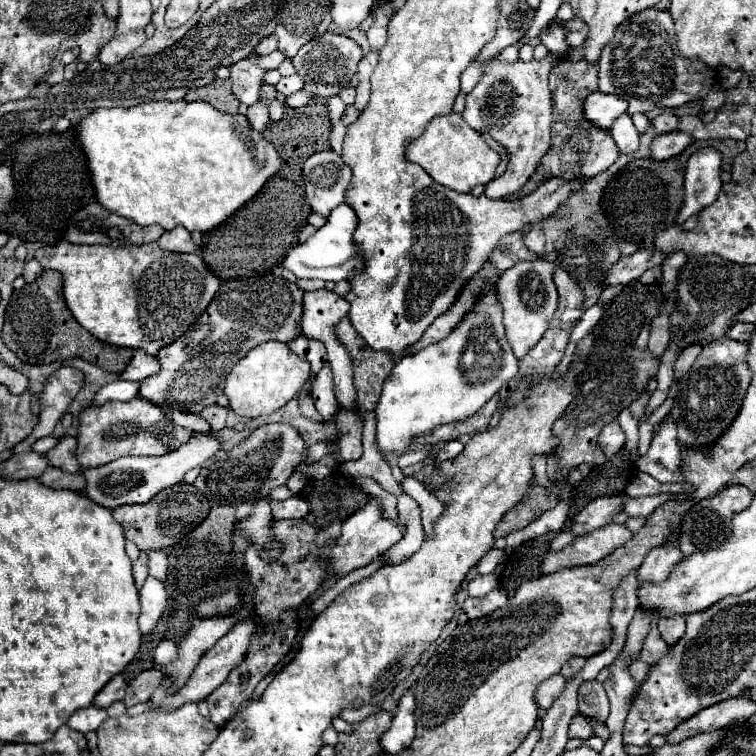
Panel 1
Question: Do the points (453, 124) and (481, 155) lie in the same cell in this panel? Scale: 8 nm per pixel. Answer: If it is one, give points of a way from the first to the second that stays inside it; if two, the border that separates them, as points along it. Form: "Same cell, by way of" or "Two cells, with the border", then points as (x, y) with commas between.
Same cell, by way of (469, 135)

